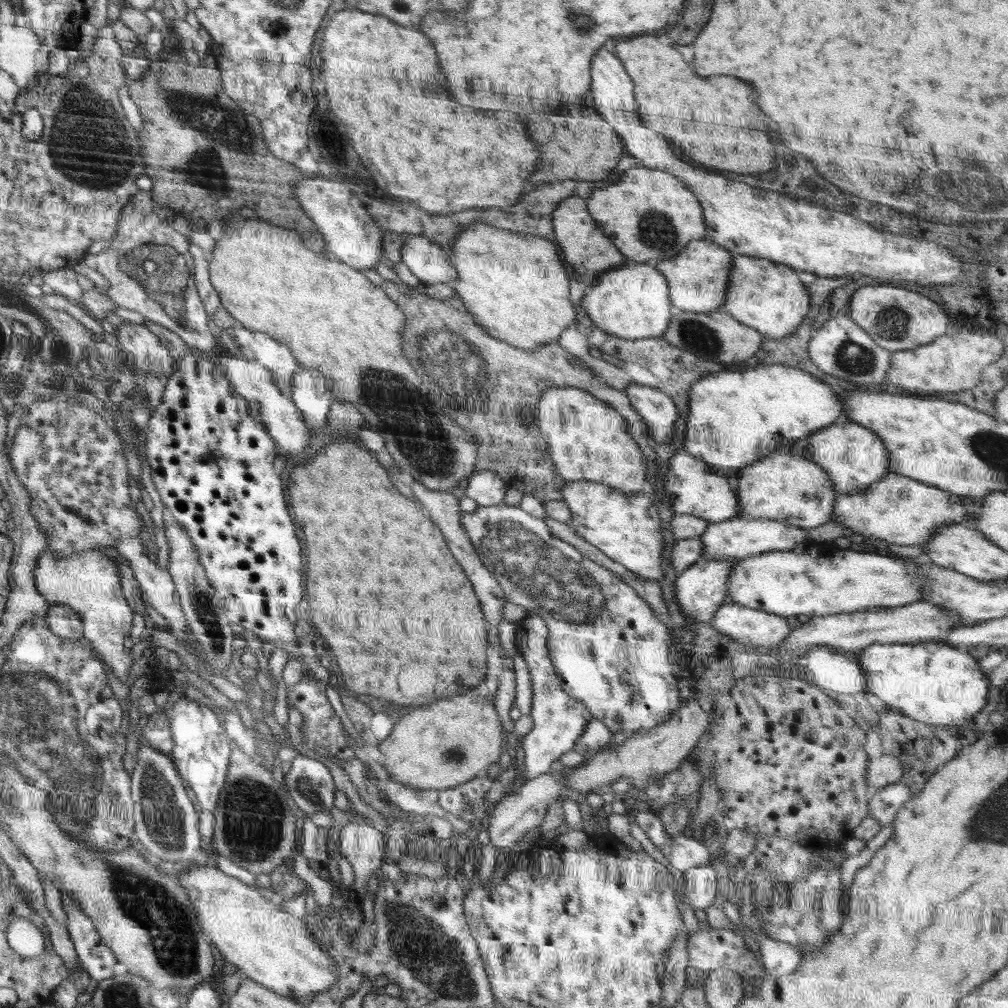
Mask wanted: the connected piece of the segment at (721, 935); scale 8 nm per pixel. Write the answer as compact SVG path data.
M710 929L698 931L688 935L688 964L690 967L698 968L704 978L707 978L710 972L717 968L727 968L737 973L739 981L749 993L749 986L753 985L757 976L764 976L765 966L763 961L756 957L752 950L746 945L744 938L734 933L730 929Z

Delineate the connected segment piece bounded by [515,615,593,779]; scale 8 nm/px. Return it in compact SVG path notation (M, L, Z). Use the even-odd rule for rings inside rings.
M527 616L517 622L516 641L518 652L526 662L533 690L532 707L530 715L534 720L534 726L520 741L522 752L525 756L525 765L528 771L527 778L533 779L542 773L552 771L551 764L564 754L564 751L574 749L575 742L584 732L592 715L585 704L577 698L568 696L563 691L561 679L552 666L550 655L548 655L548 627L541 617Z

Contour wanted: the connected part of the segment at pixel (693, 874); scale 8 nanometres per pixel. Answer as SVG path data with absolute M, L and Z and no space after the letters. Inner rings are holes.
M698 866L684 873L684 895L694 909L708 908L717 895L717 872L710 866Z

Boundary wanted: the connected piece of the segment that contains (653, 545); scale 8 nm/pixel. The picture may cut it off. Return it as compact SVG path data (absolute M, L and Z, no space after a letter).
M567 481L561 488L561 493L571 512L568 524L580 538L636 575L657 582L666 578L660 562L664 546L661 521L648 490L625 493L602 483Z

